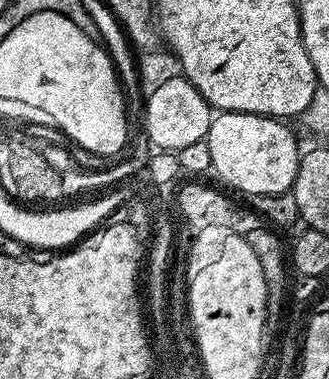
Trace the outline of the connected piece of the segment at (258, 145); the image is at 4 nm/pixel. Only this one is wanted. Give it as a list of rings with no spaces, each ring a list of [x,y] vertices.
[[[217,112],[209,127],[209,149],[211,150],[212,171],[225,184],[234,188],[232,191],[246,192],[249,198],[271,194],[272,196],[284,196],[290,191],[297,177],[302,149],[297,149],[297,140],[293,132],[288,128],[288,123],[272,116],[256,116],[250,112]]]

